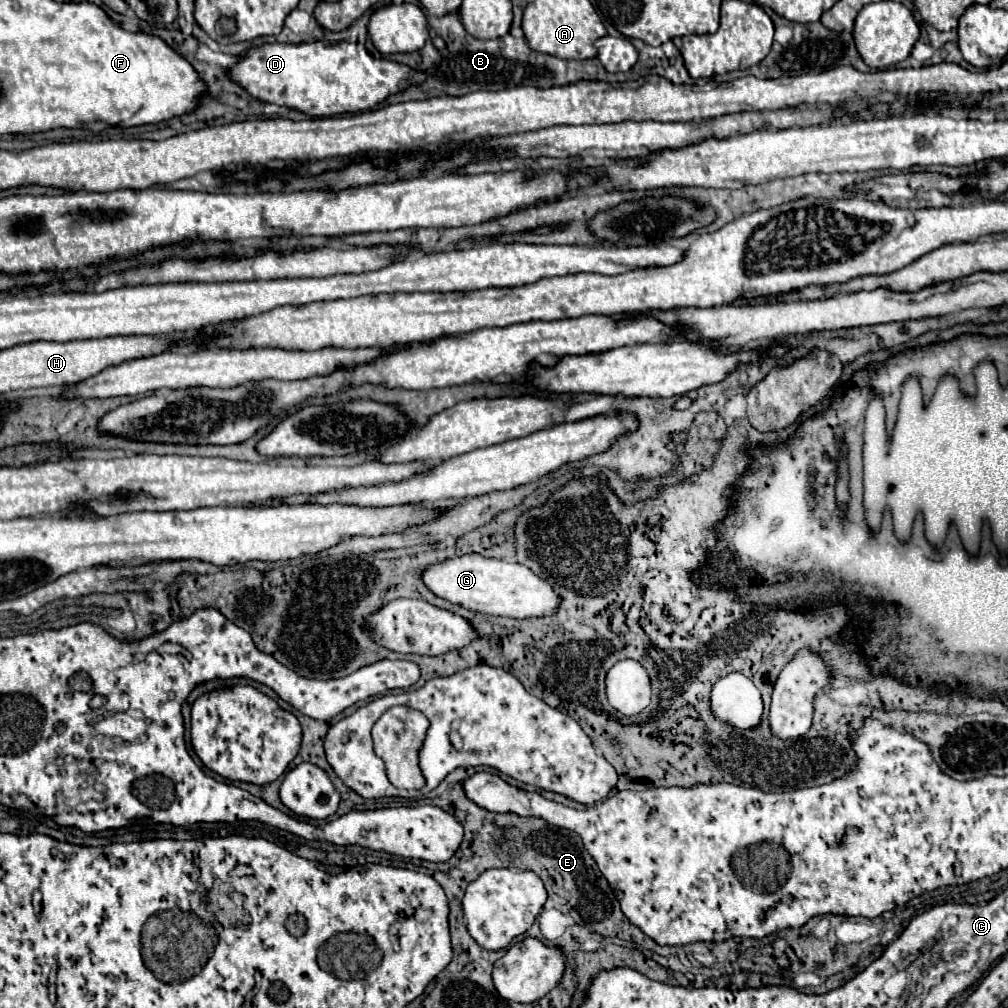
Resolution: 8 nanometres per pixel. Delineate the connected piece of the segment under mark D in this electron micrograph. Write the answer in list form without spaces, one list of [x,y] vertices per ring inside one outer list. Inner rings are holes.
[[[327,40],[309,42],[309,44],[273,42],[273,44],[263,44],[263,46],[251,46],[245,54],[241,54],[235,66],[227,68],[227,76],[231,82],[241,86],[249,96],[261,102],[299,110],[311,118],[329,118],[329,116],[339,116],[339,114],[355,114],[355,112],[373,110],[377,102],[383,102],[387,96],[399,90],[401,80],[407,80],[409,84],[415,84],[415,80],[419,80],[419,72],[413,72],[407,66],[385,60],[385,58],[373,58],[361,44],[327,42]]]

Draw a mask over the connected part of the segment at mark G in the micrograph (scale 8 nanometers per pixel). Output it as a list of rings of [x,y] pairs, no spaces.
[[[465,554],[441,564],[433,564],[423,572],[423,580],[433,594],[449,602],[461,604],[463,608],[495,616],[519,620],[543,618],[553,616],[561,606],[561,596],[553,590],[553,586],[547,580],[533,574],[527,566],[519,562],[485,558],[481,554]]]

